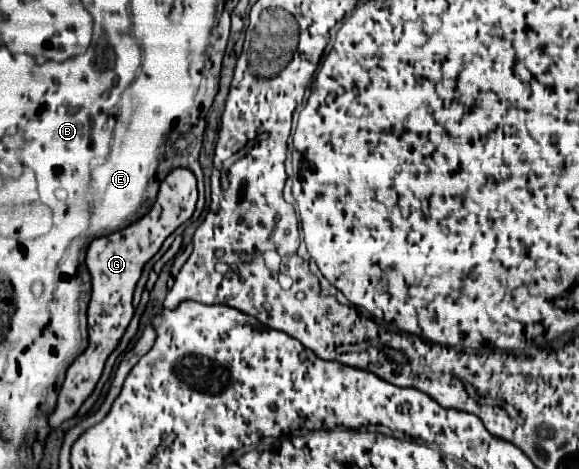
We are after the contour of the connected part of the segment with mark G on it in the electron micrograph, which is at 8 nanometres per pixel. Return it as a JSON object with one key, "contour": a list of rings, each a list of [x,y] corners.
{"contour":[[[177,168],[163,180],[159,196],[157,196],[153,208],[149,210],[149,214],[145,214],[141,220],[133,222],[131,226],[127,226],[119,232],[113,232],[109,236],[103,236],[103,238],[97,238],[91,242],[91,246],[87,250],[87,258],[85,258],[87,268],[91,272],[91,282],[93,282],[93,294],[91,294],[91,302],[89,302],[89,310],[87,310],[89,346],[67,370],[67,378],[59,392],[57,408],[49,418],[49,424],[53,428],[57,428],[61,422],[73,418],[77,414],[77,410],[81,408],[81,404],[95,390],[109,354],[117,348],[121,336],[125,334],[125,330],[133,318],[135,308],[131,302],[133,302],[133,292],[135,292],[135,286],[143,272],[143,266],[159,252],[165,238],[193,216],[195,204],[197,204],[195,176],[185,168]]]}

